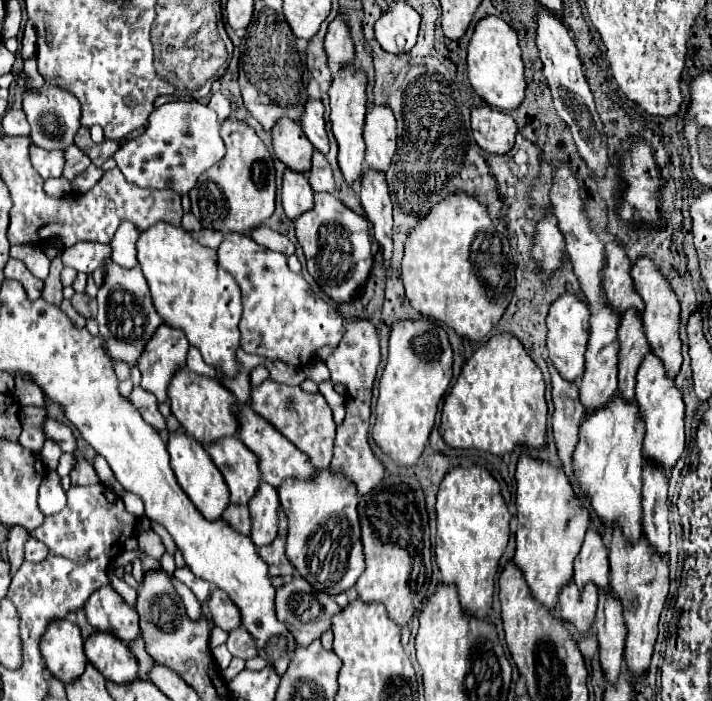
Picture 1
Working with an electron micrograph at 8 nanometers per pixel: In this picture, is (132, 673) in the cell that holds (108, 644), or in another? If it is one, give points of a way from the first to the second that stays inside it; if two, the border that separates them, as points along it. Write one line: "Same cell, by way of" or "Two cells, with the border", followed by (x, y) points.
Same cell, by way of (114, 670)

